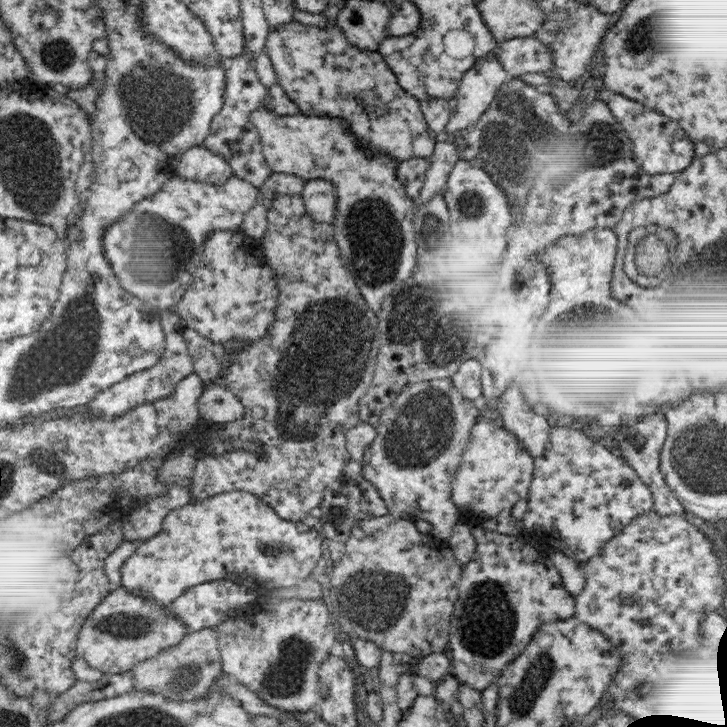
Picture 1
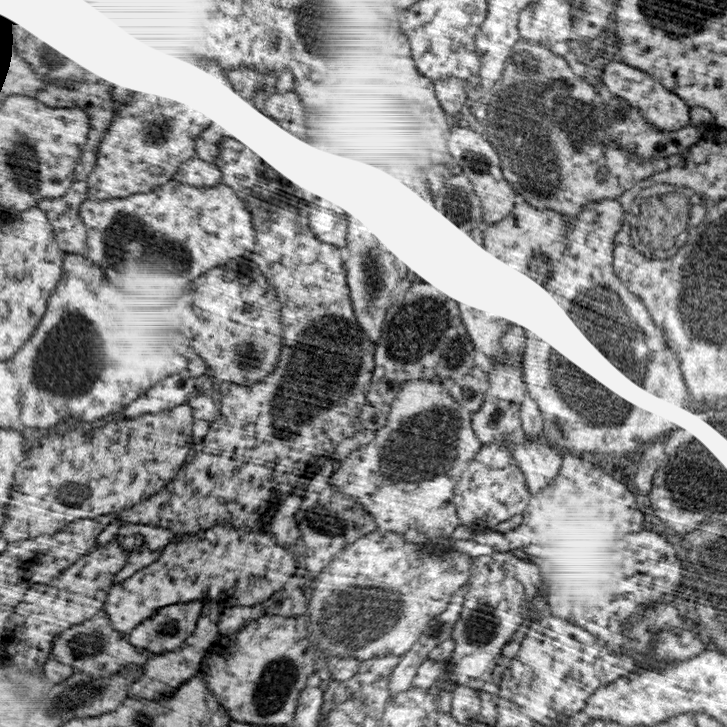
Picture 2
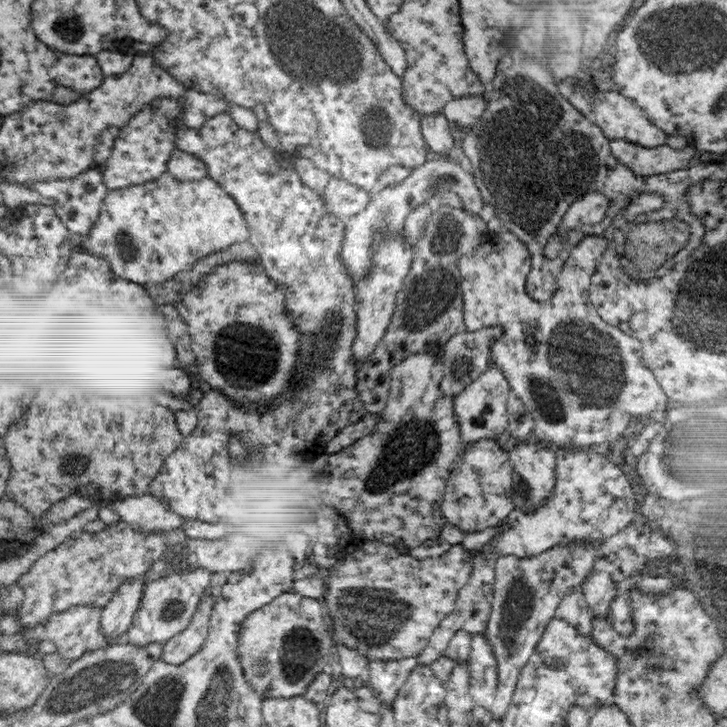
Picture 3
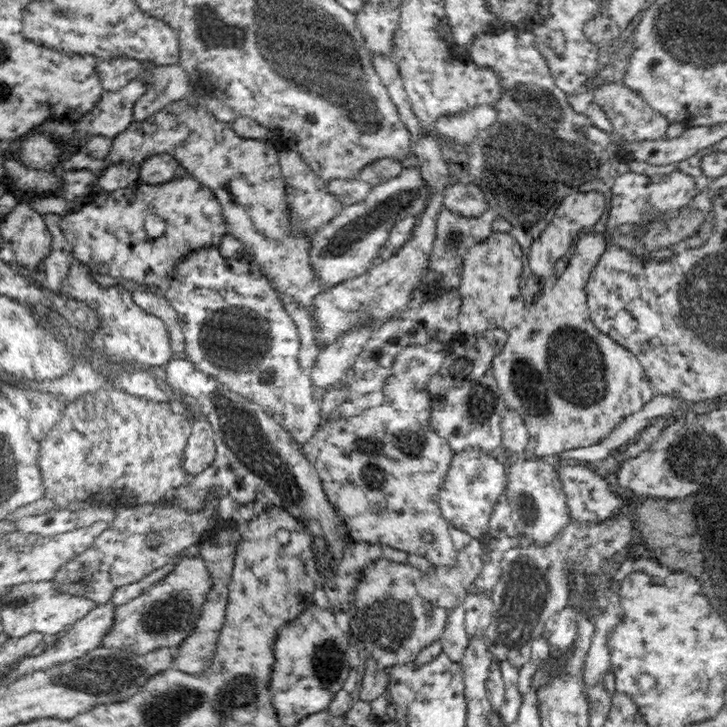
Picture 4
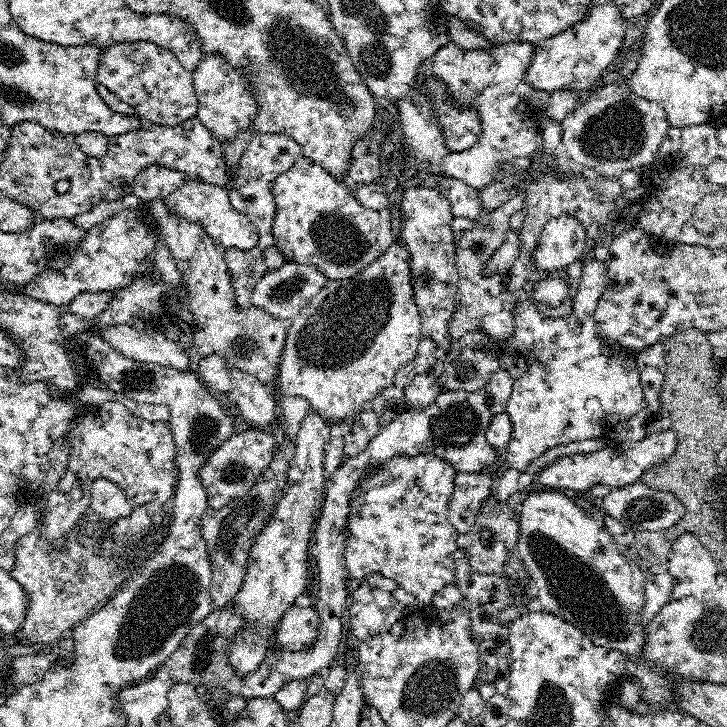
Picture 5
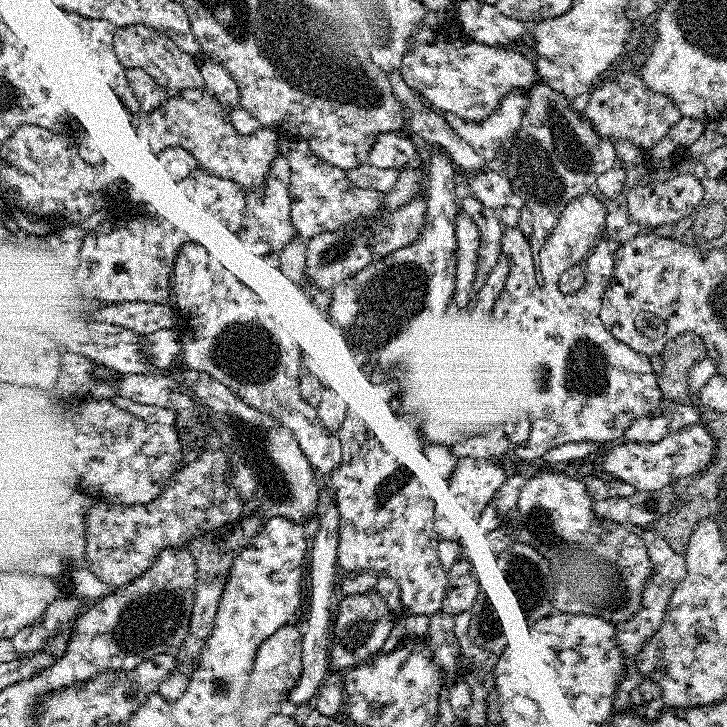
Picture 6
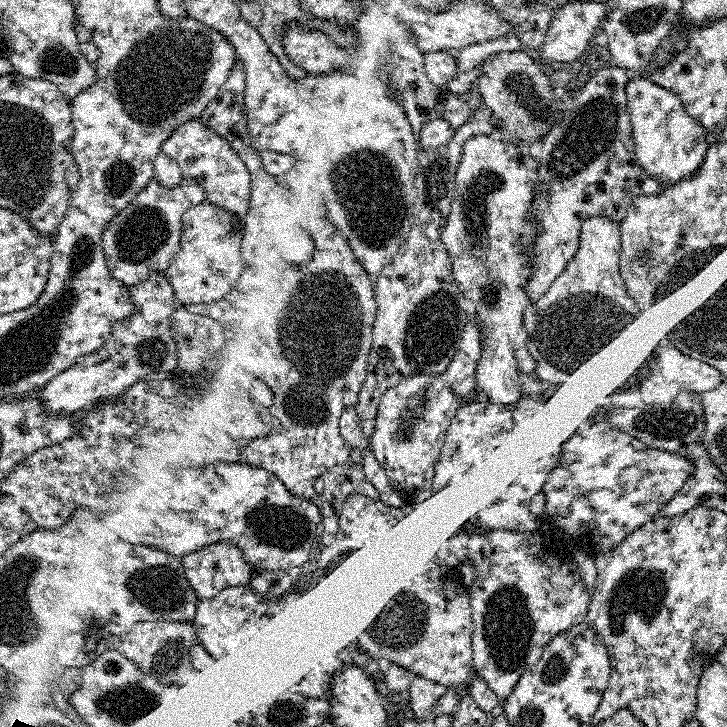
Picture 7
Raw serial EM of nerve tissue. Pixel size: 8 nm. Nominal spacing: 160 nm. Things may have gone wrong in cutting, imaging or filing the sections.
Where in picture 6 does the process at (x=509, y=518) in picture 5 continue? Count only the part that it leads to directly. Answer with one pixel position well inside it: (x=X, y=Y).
(x=464, y=577)

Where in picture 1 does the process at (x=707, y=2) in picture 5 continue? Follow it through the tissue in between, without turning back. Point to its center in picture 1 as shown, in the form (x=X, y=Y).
(x=688, y=66)

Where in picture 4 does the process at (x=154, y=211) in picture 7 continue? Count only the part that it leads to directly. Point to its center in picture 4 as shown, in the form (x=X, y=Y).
(x=109, y=236)

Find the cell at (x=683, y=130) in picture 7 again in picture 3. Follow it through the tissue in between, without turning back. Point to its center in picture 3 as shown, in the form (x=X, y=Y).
(x=619, y=118)

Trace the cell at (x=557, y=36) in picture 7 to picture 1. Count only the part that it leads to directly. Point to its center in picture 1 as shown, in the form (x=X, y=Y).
(x=574, y=29)

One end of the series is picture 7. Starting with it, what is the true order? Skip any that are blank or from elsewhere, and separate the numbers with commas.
7, 1, 2, 3, 4, 6, 5

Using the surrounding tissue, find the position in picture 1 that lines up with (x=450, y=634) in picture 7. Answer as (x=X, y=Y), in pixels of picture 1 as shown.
(x=426, y=611)

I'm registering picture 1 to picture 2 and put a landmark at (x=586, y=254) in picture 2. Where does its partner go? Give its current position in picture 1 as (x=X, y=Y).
(x=570, y=285)

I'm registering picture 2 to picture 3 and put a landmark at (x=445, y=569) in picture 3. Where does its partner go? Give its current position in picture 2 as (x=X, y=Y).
(x=446, y=564)

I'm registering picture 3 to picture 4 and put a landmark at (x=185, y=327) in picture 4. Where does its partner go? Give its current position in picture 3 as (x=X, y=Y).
(x=193, y=337)

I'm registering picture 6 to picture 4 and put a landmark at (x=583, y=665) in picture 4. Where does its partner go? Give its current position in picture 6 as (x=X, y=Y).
(x=592, y=654)

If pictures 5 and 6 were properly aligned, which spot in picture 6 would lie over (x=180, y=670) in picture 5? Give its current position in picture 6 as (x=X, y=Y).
(x=167, y=683)

